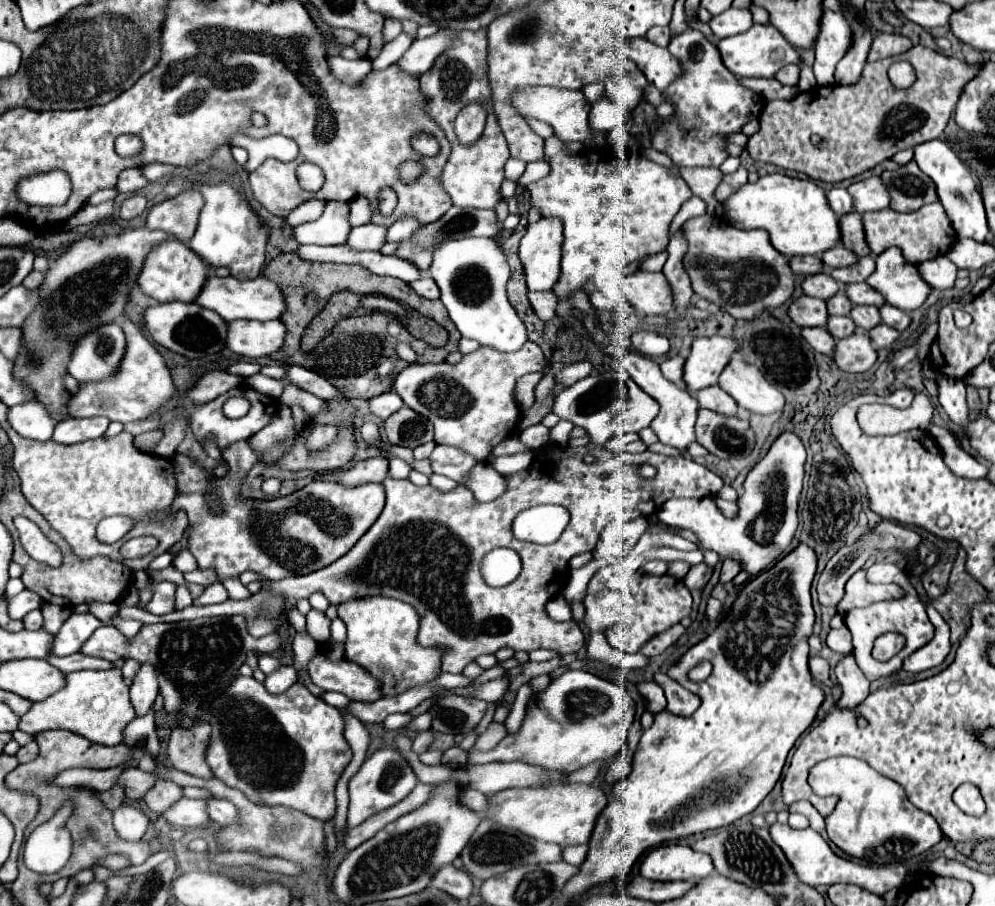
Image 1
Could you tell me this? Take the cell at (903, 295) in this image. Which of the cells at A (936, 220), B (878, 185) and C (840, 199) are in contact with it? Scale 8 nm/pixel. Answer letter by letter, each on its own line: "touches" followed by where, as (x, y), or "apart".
A: touches (901, 251)
B: apart
C: apart

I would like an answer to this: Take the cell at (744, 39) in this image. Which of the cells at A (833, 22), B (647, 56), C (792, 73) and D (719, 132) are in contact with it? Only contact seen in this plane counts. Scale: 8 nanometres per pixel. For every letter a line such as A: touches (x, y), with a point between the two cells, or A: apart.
A: touches (814, 75)
B: apart
C: touches (795, 65)
D: touches (723, 63)

